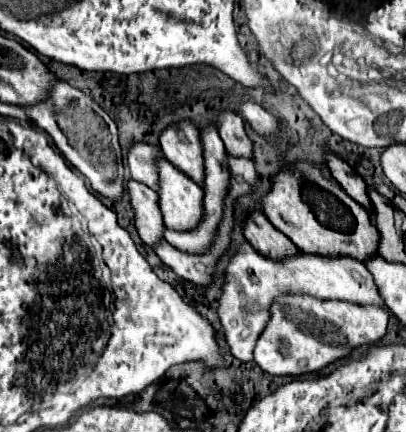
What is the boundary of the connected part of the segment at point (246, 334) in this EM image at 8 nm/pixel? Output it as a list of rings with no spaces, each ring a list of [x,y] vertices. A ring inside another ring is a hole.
[[[244,242],[238,246],[234,256],[228,260],[222,292],[220,292],[220,298],[216,300],[216,316],[222,324],[222,336],[234,358],[238,358],[242,362],[252,360],[252,348],[254,348],[256,336],[260,336],[260,332],[264,330],[264,324],[268,322],[268,308],[270,308],[272,300],[276,296],[280,296],[280,292],[308,292],[308,294],[312,294],[316,298],[324,298],[324,300],[338,298],[338,300],[352,300],[358,304],[384,306],[384,302],[380,300],[380,294],[376,292],[376,286],[372,284],[370,272],[364,268],[364,264],[360,260],[356,260],[352,256],[324,256],[324,254],[308,254],[308,252],[300,250],[298,254],[292,254],[292,256],[270,258],[270,256],[262,256],[250,242]]]

